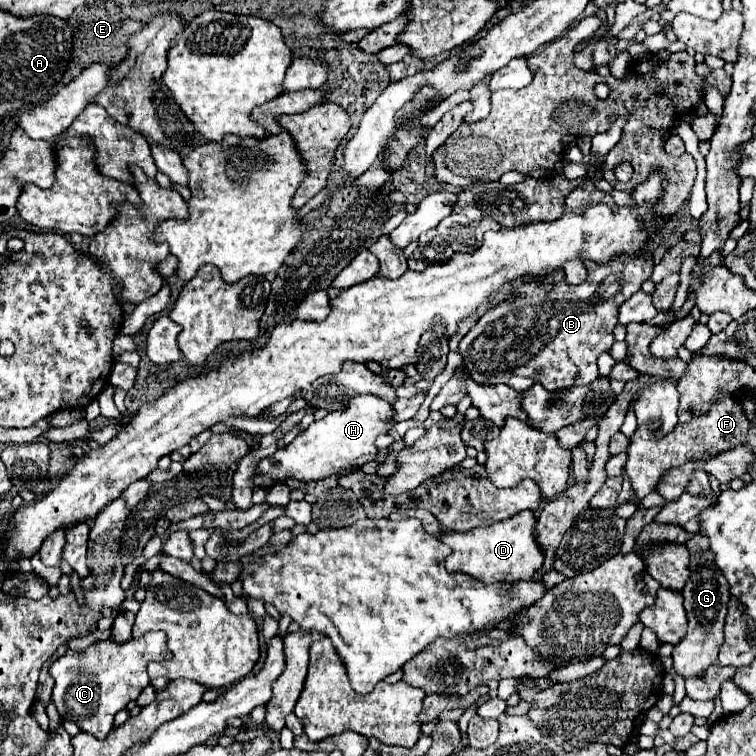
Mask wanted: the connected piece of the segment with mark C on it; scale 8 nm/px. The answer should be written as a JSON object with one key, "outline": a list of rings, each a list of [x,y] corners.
{"outline":[[[149,632],[143,638],[131,638],[123,644],[105,640],[81,652],[67,650],[51,666],[51,676],[55,678],[55,706],[59,712],[67,712],[65,718],[73,720],[83,732],[105,738],[113,728],[113,716],[131,700],[137,700],[141,690],[149,684],[147,664],[163,662],[167,658],[171,658],[171,652],[165,644],[163,632]]]}

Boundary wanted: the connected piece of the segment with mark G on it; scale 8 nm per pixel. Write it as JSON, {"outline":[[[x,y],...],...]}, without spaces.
{"outline":[[[701,532],[691,534],[685,546],[689,550],[689,580],[683,588],[683,596],[689,618],[689,630],[683,636],[683,640],[675,644],[673,668],[683,678],[699,678],[699,674],[717,660],[717,652],[723,644],[723,620],[727,614],[727,602],[731,594],[727,580],[715,564],[715,554],[709,548],[707,536]]]}

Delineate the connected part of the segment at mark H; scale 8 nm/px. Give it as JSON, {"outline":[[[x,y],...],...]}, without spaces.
{"outline":[[[355,396],[349,402],[347,410],[329,412],[323,420],[315,420],[303,434],[299,434],[291,444],[279,448],[273,456],[259,460],[253,478],[253,492],[263,488],[269,490],[273,484],[279,484],[287,478],[295,478],[299,482],[321,480],[335,474],[339,468],[363,466],[371,462],[377,454],[375,438],[379,434],[387,434],[393,426],[385,424],[387,418],[393,416],[393,408],[383,404],[377,396]]]}

